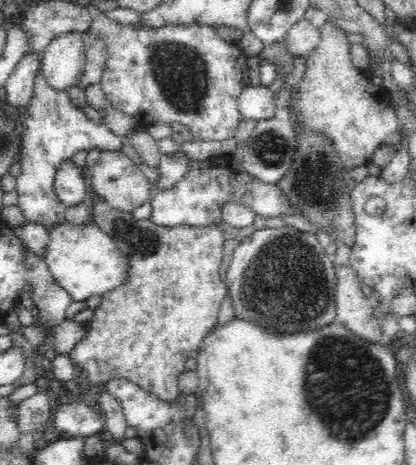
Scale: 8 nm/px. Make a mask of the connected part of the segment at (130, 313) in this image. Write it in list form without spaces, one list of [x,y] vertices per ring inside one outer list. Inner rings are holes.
[[[86,166],[84,170],[88,184],[88,192],[84,198],[91,211],[91,221],[110,235],[122,253],[130,256],[132,279],[128,285],[93,303],[94,317],[88,324],[89,337],[78,343],[69,353],[69,357],[83,369],[84,374],[74,387],[85,393],[92,381],[126,379],[163,403],[175,403],[181,397],[178,375],[185,370],[190,353],[198,349],[206,337],[215,331],[219,311],[227,297],[220,275],[226,239],[225,227],[222,223],[202,227],[164,227],[150,218],[136,219],[131,213],[112,207],[104,196],[94,190],[90,183],[92,166]]]

